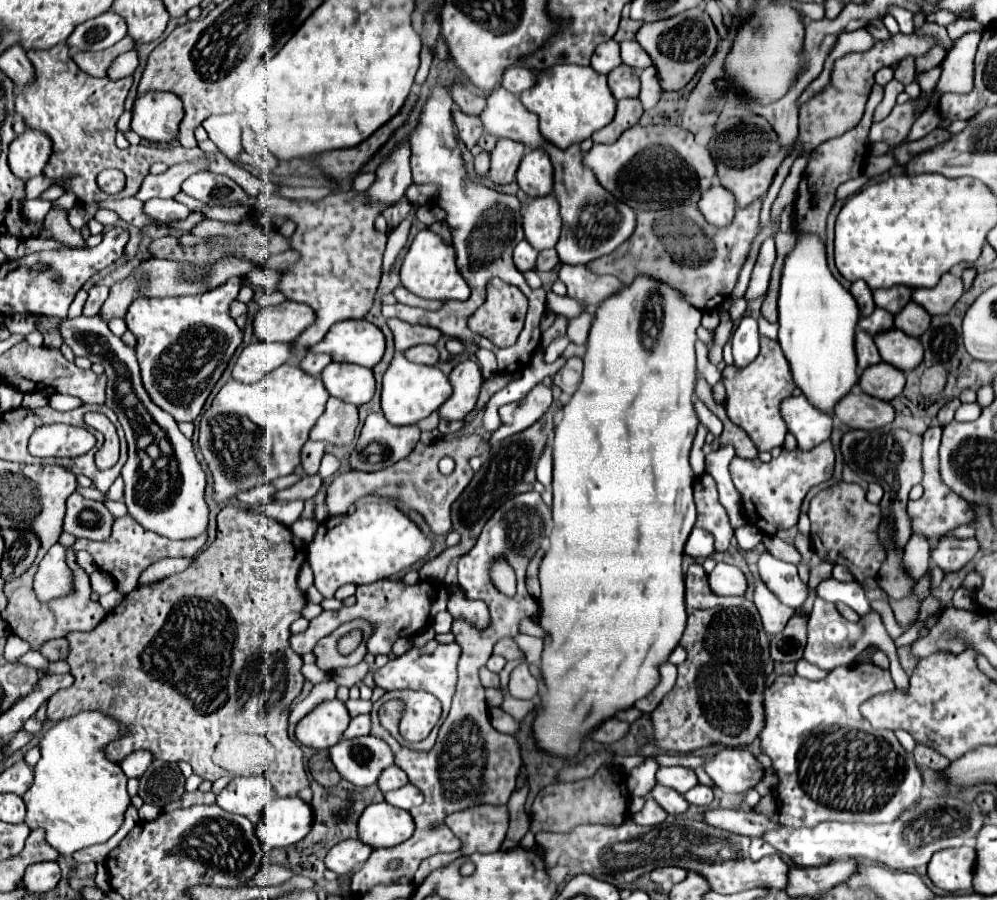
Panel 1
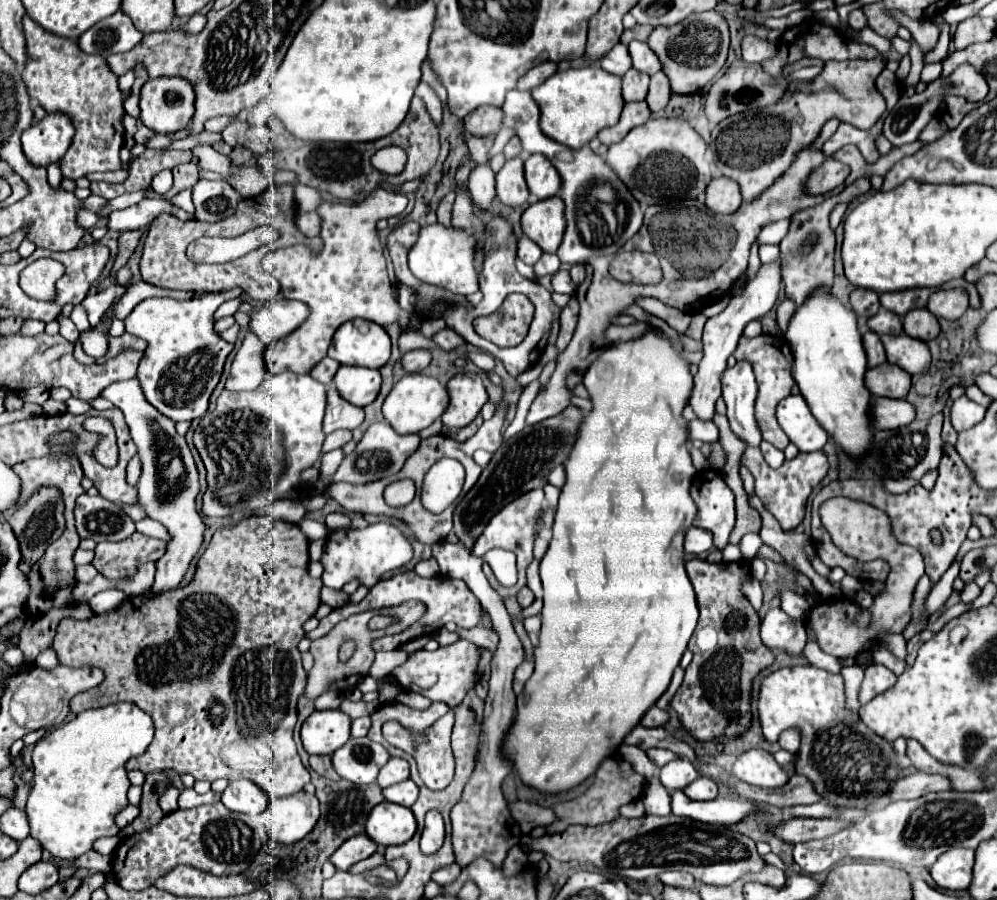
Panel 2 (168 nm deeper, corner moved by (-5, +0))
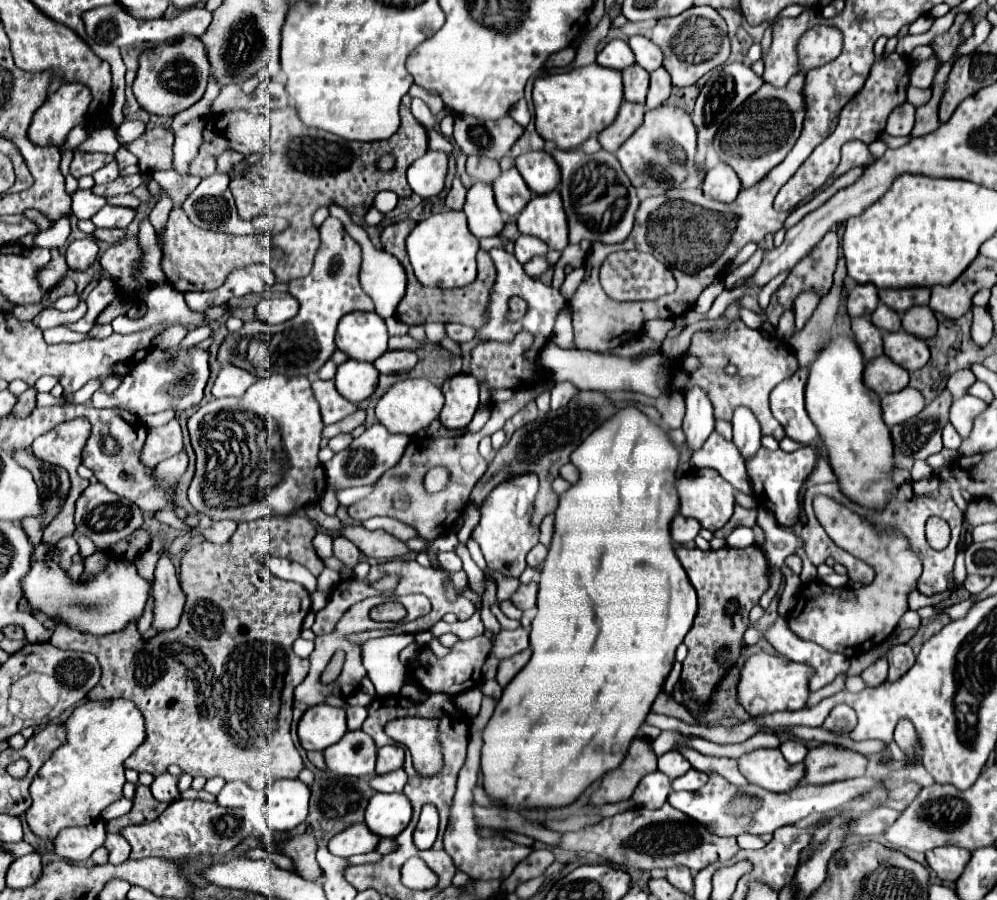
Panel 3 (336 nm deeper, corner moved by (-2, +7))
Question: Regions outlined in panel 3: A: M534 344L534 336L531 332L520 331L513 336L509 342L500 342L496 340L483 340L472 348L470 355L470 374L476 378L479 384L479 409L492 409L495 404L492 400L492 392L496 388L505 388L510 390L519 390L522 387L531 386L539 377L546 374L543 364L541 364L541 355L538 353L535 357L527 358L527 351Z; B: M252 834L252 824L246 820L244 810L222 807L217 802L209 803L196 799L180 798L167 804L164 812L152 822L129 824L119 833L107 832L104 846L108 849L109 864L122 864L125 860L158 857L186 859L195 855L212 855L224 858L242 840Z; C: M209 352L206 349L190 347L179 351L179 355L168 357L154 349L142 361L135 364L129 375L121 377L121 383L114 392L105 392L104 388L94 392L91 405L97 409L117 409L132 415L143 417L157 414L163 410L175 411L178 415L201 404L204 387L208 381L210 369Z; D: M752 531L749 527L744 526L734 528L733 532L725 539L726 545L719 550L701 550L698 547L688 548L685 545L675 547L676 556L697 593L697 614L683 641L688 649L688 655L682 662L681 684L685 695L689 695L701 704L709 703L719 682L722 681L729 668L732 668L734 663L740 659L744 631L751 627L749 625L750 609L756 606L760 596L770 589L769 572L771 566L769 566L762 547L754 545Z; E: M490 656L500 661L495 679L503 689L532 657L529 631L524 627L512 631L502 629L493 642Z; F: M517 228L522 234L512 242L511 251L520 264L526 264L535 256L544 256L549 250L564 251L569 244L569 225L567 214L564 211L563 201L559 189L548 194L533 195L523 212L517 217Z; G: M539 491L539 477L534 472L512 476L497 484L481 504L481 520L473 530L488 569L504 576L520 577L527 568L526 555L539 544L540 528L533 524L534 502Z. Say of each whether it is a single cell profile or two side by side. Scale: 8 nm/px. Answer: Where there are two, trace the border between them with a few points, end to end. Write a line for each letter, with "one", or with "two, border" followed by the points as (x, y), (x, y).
A: one
B: two, border (118, 833), (127, 841), (131, 848), (129, 858)
C: one
D: two, border (726, 545), (740, 548), (753, 545)
E: two, border (528, 647), (514, 653), (500, 661)
F: two, border (522, 235), (529, 234), (538, 237), (549, 249)
G: one

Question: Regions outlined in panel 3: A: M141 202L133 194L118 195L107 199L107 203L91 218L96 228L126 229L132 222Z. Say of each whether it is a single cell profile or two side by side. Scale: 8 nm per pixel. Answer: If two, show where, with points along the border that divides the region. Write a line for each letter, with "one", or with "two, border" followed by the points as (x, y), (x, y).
A: two, border (107, 203), (121, 205), (135, 209)

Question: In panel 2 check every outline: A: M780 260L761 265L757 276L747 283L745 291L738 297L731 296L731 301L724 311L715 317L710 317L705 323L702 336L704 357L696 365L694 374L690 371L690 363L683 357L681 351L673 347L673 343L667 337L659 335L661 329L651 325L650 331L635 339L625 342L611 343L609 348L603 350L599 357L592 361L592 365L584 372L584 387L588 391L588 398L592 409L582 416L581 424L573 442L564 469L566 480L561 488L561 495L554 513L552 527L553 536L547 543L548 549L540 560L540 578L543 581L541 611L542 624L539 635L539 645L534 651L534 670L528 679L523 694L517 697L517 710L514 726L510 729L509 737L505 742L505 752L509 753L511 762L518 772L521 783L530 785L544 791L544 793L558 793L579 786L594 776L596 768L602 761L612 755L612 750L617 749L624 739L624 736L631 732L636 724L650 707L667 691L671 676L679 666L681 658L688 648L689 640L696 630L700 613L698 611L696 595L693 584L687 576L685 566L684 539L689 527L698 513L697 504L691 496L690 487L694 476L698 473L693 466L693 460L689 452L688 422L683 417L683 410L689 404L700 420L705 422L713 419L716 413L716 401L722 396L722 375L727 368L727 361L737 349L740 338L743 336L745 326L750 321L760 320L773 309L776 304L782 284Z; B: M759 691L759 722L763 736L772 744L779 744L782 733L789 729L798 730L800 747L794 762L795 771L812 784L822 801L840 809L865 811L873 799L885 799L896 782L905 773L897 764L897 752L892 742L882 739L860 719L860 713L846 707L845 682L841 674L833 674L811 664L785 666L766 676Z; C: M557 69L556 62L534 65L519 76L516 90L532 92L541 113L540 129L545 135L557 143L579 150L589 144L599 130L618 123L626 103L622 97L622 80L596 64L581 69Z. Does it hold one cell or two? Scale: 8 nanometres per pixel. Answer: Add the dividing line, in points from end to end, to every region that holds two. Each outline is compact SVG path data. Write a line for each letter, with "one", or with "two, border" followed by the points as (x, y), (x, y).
A: two, border (694, 374), (692, 389), (688, 403)
B: one
C: two, border (556, 69), (544, 80), (531, 91)

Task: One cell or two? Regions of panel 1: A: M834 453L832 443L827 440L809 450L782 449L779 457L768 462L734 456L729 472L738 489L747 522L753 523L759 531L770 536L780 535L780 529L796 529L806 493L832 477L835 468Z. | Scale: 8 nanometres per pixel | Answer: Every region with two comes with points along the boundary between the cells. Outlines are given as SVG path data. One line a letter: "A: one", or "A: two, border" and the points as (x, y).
A: one

